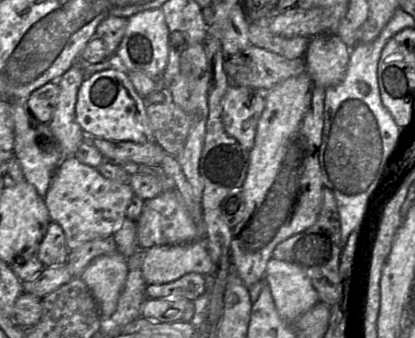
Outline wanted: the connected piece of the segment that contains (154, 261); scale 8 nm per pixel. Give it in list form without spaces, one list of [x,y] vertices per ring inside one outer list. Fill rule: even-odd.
[[[204,238],[146,249],[141,270],[146,284],[154,285],[176,281],[188,273],[215,275],[216,266],[209,256]]]

